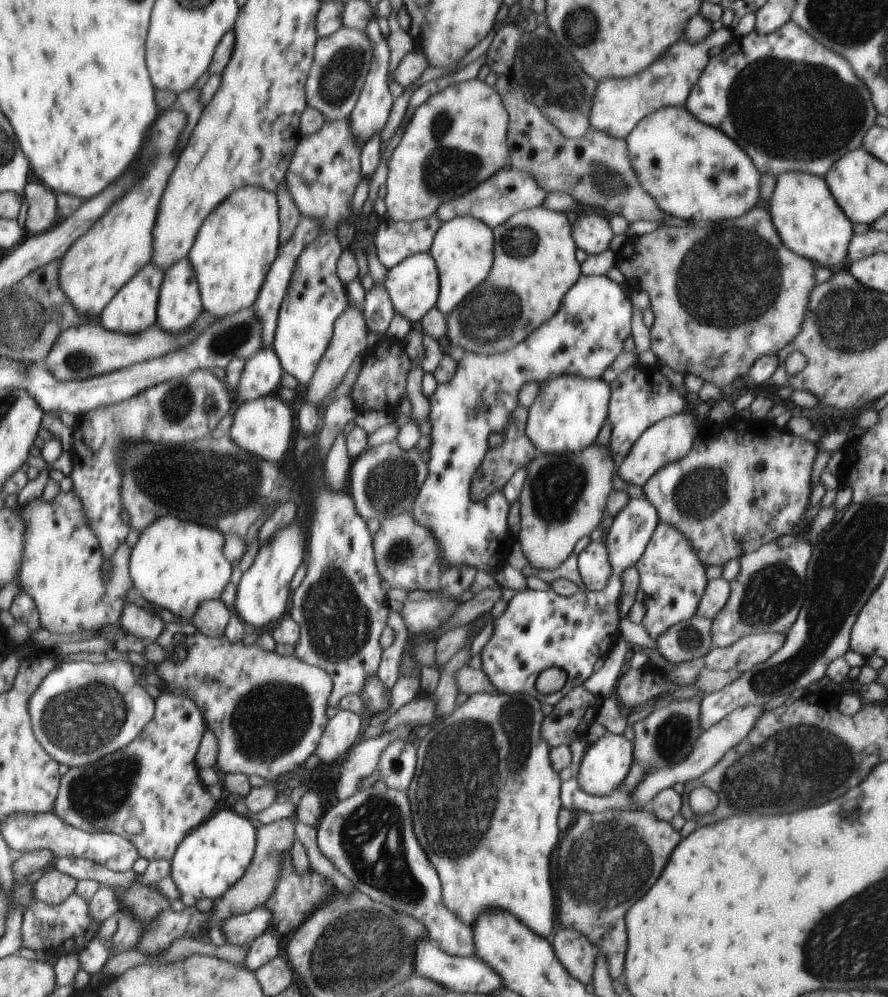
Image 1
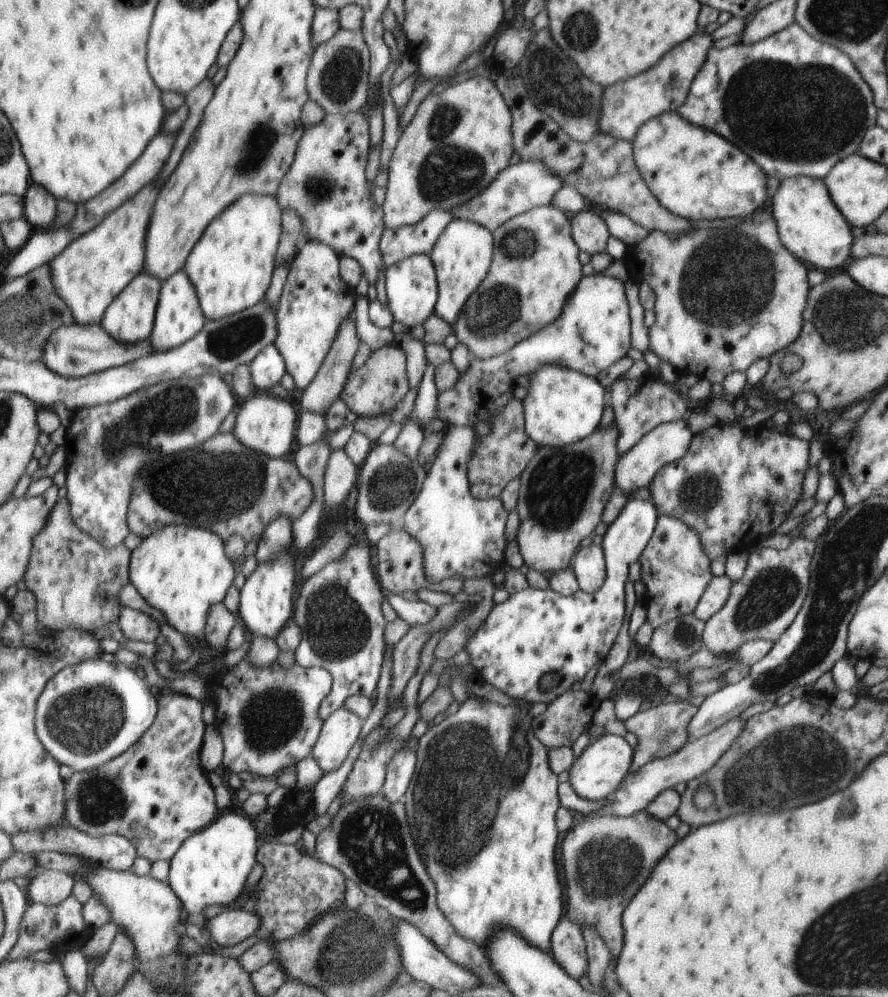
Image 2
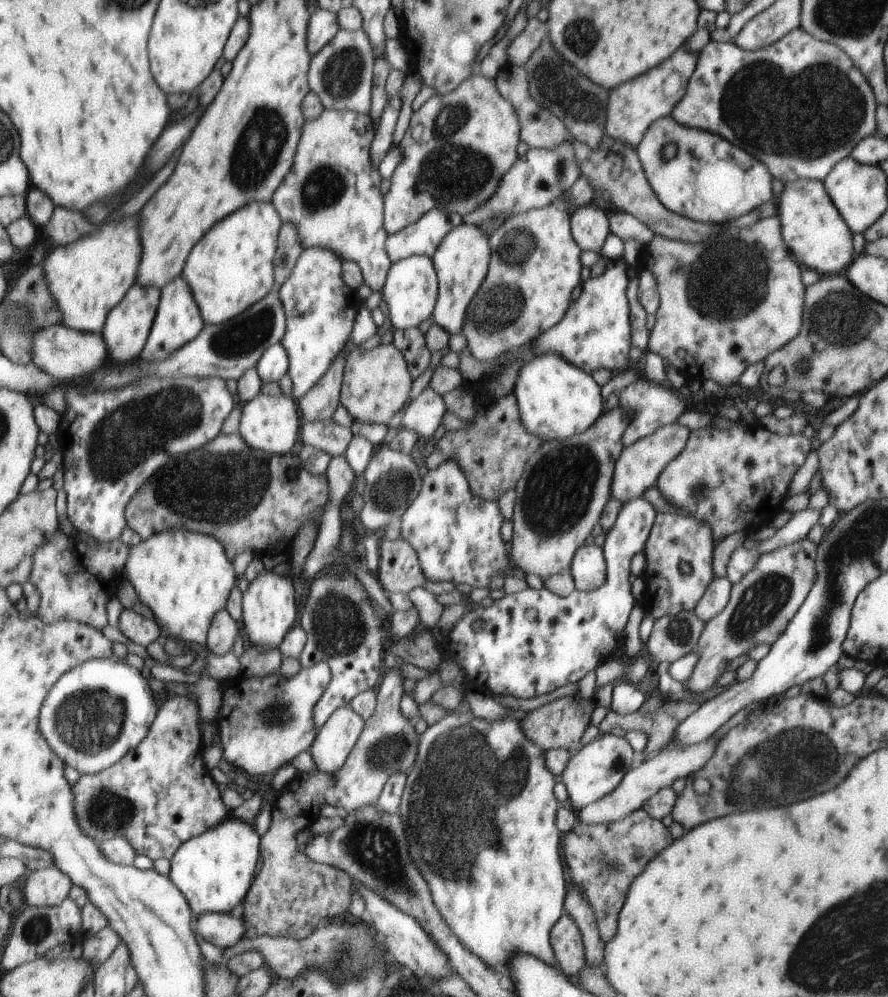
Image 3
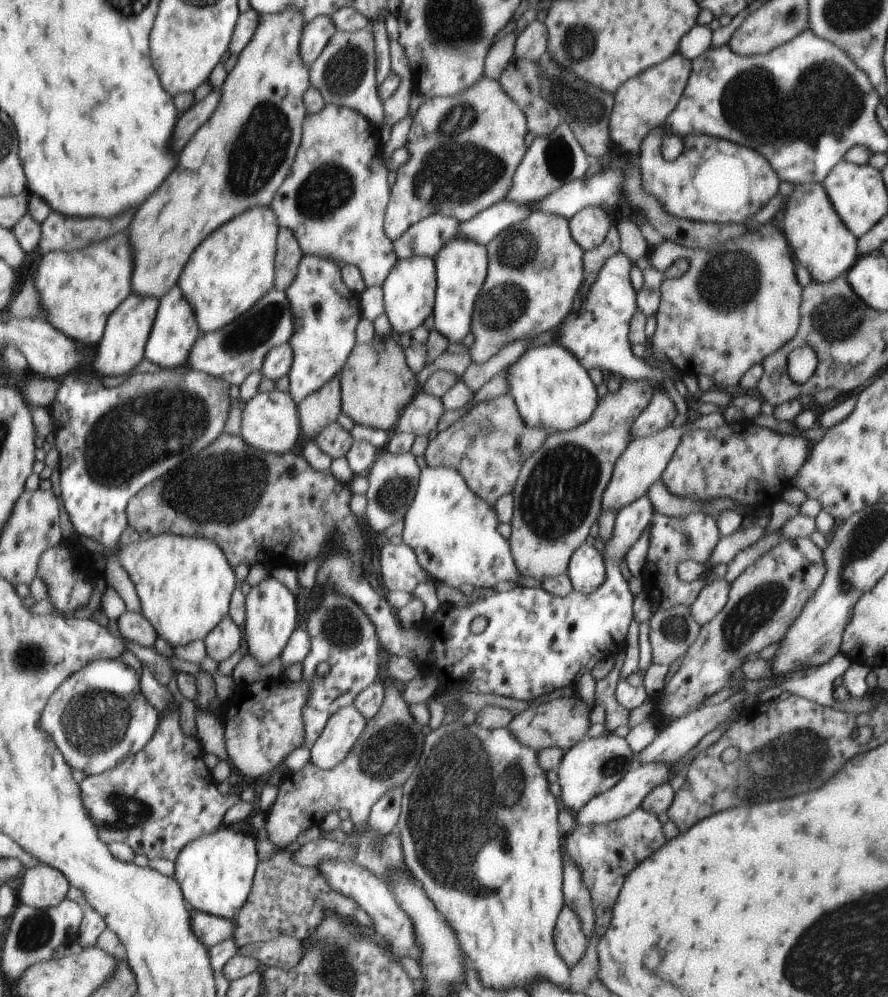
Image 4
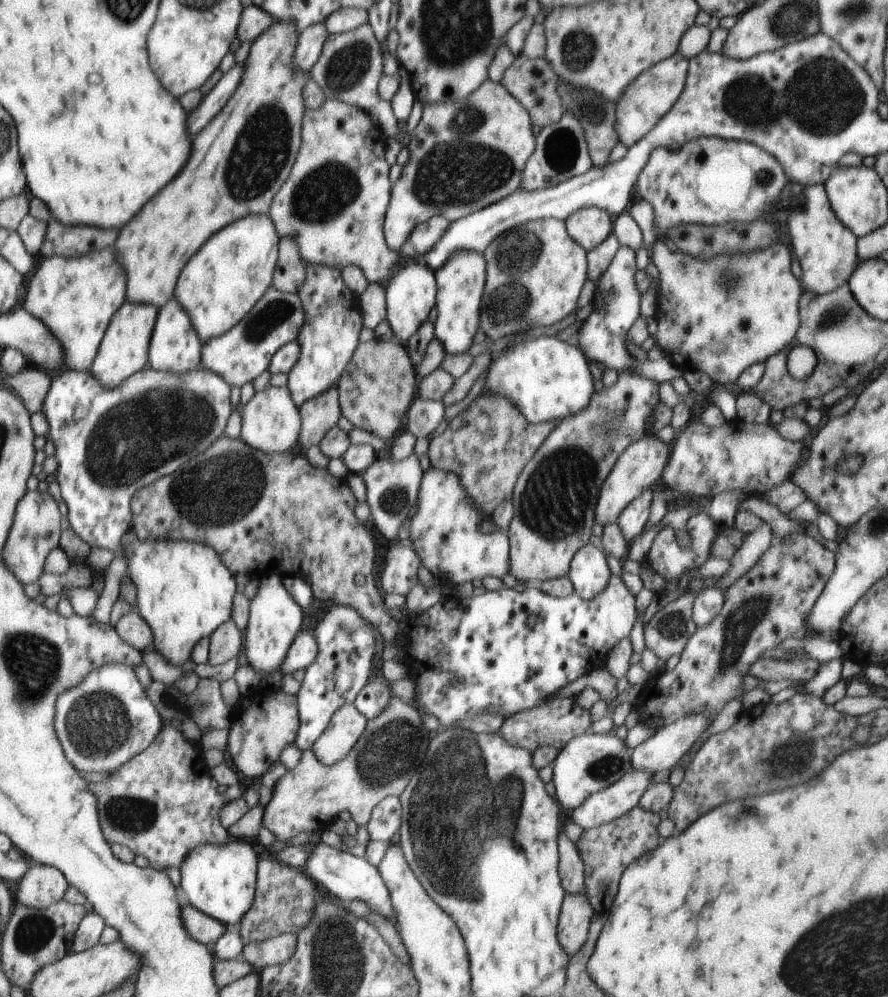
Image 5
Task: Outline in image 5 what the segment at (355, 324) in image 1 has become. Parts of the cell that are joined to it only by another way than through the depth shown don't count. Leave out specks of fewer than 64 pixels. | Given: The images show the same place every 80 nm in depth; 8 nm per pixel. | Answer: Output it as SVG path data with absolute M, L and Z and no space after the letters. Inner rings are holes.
M338 386L330 387L329 389L322 391L318 396L307 400L304 404L299 406L301 418L301 433L299 436L299 442L302 444L304 450L310 448L312 444L318 445L326 432L337 424L341 415L339 392L337 388Z

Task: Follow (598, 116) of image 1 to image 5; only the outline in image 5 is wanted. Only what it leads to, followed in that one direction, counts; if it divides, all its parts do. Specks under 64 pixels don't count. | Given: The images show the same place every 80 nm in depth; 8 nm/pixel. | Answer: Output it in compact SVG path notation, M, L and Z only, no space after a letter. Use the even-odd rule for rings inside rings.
M677 52L670 56L670 60L661 60L647 68L638 75L638 80L629 84L615 104L615 131L624 146L628 149L634 146L674 106L685 87L688 69L689 59Z

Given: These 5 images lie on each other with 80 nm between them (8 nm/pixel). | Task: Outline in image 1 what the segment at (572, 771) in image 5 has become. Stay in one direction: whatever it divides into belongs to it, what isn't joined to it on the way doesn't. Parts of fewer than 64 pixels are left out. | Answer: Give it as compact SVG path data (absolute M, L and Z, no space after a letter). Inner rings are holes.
M604 733L586 750L576 775L582 791L610 794L622 786L633 763L633 742L624 735Z

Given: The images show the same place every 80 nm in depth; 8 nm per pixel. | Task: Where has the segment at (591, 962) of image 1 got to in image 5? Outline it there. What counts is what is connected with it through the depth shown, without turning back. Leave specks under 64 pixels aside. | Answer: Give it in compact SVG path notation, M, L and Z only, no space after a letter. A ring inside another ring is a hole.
M565 894L559 914L557 937L568 956L575 955L584 946L594 914L586 894Z

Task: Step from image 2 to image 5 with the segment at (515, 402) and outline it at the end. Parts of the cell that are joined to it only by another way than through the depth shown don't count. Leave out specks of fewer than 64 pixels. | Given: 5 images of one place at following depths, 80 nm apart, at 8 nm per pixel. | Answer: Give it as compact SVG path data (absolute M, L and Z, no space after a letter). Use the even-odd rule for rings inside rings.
M488 393L478 396L466 410L451 419L447 428L435 438L430 438L427 454L432 467L442 471L450 471L458 475L467 495L477 509L484 511L490 518L498 505L513 496L515 482L525 464L536 454L542 443L557 425L556 421L532 424L506 397Z

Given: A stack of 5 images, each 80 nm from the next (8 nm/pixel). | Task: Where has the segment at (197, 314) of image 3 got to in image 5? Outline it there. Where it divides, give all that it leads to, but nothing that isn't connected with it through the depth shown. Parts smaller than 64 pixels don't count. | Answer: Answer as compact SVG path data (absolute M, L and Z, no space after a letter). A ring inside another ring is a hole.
M174 298L157 311L157 319L149 344L149 368L157 371L183 373L193 371L201 363L202 340L196 334L187 312Z

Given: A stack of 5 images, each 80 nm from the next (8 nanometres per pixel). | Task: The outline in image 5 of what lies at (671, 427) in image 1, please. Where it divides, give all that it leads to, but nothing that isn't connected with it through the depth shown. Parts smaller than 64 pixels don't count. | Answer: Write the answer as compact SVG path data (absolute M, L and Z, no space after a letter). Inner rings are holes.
M646 434L637 441L629 444L629 447L617 458L610 474L602 483L597 507L595 508L595 522L603 526L606 523L616 523L619 514L642 491L651 489L655 483L661 480L665 466L669 460L670 448L654 434Z

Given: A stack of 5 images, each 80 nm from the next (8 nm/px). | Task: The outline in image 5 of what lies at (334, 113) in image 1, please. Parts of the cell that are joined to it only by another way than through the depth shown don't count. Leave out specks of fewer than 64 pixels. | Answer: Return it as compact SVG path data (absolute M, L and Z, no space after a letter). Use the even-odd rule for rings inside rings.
M367 22L357 30L329 35L317 63L313 64L308 75L320 85L326 99L336 99L361 108L386 137L395 136L407 147L407 144L410 144L410 133L398 128L399 122L390 103L382 100L377 91L383 75L382 68L381 46L376 40L373 28Z

